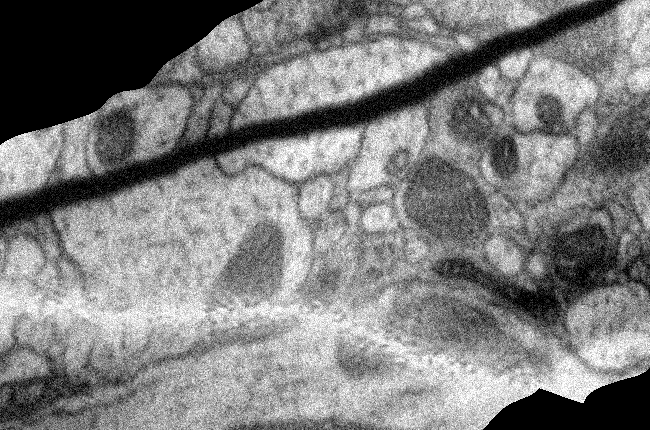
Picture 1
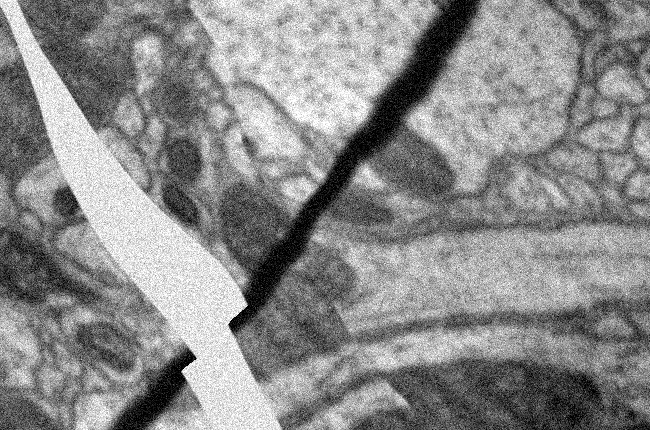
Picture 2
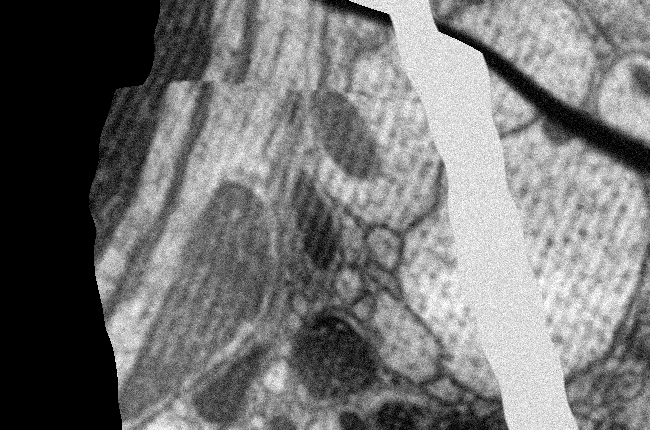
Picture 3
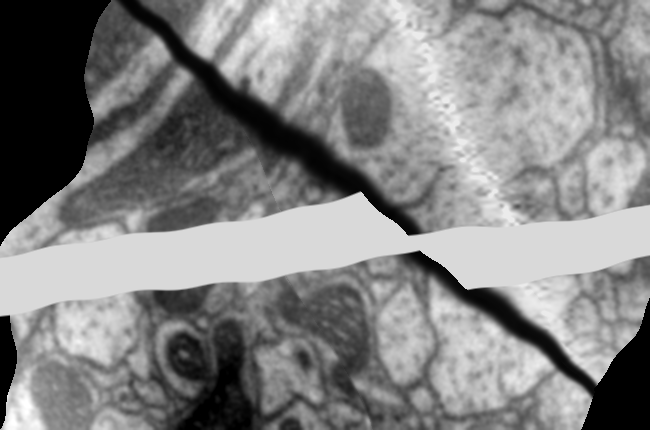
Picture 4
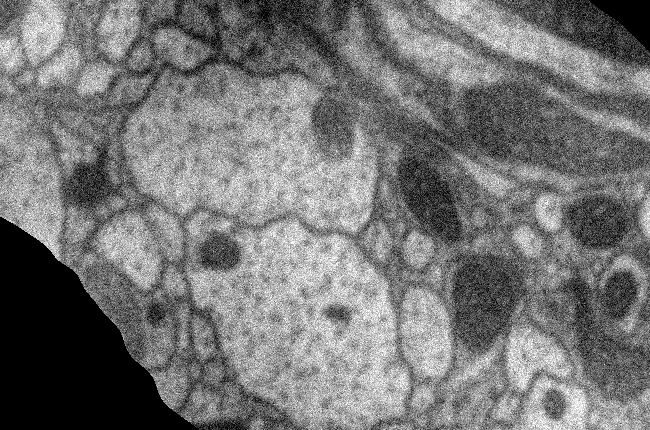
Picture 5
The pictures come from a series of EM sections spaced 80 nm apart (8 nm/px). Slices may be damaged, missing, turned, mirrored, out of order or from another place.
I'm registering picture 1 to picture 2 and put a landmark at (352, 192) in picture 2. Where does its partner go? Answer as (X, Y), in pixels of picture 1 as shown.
(309, 290)

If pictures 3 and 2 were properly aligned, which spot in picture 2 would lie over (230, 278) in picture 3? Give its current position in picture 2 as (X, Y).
(284, 313)

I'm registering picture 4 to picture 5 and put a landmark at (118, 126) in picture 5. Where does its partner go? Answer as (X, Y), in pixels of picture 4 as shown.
(585, 32)

